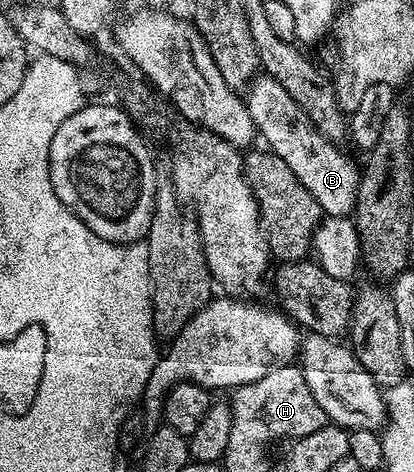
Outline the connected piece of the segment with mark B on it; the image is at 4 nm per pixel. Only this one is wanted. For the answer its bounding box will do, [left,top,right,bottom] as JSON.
[245,75,360,218]

